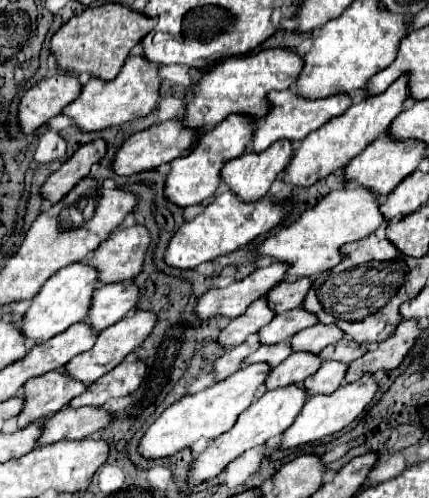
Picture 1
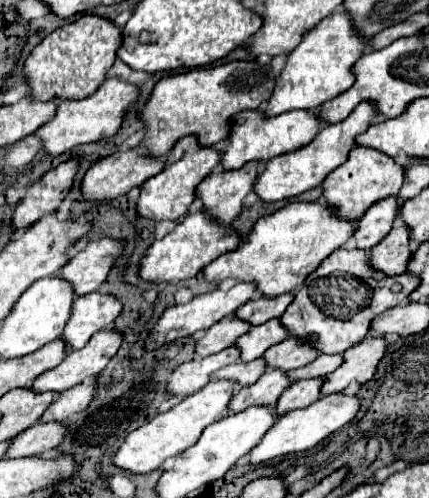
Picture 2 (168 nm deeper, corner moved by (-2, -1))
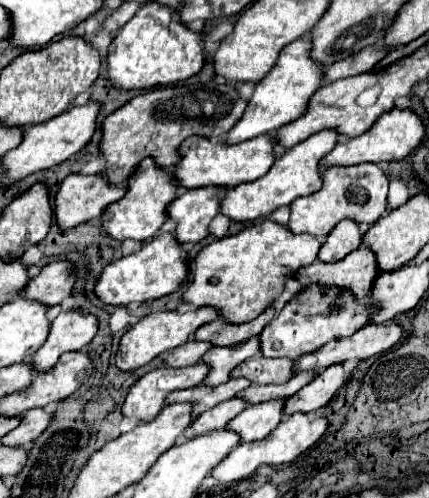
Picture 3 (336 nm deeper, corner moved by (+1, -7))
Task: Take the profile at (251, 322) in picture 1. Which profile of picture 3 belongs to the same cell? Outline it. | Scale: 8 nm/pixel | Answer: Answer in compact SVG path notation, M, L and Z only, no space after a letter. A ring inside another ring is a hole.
M187 340L187 344L181 344L177 346L167 358L167 366L171 368L183 368L183 366L191 366L191 364L197 364L201 360L201 356L211 350L213 346L207 344L207 342L199 342L199 340Z

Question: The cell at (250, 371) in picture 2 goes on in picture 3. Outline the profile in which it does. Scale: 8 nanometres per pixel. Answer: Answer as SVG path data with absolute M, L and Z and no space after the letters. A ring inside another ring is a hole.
M231 378L227 384L221 384L221 386L193 386L189 390L179 390L179 392L173 392L171 398L167 398L169 404L175 404L175 402L193 402L193 418L197 418L199 414L203 414L205 410L209 408L215 408L217 404L221 404L223 400L229 400L229 398L235 398L241 390L249 388L251 382L247 378Z

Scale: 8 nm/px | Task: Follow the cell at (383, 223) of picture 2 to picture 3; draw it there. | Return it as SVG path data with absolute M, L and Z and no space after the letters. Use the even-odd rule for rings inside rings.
M341 220L333 228L331 236L327 236L327 240L323 242L323 248L319 250L319 260L321 262L339 262L349 252L359 248L361 242L363 242L361 224L357 224L355 220Z

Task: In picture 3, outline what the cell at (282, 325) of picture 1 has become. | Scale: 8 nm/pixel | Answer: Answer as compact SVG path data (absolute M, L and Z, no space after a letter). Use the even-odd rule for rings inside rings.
M253 336L241 344L235 344L235 346L215 346L211 348L211 352L207 352L207 356L203 356L203 362L205 364L211 364L211 376L207 376L203 382L209 384L209 386L217 386L217 384L223 384L231 378L231 372L241 364L245 362L247 358L255 356L261 352L261 342L259 342L259 336Z

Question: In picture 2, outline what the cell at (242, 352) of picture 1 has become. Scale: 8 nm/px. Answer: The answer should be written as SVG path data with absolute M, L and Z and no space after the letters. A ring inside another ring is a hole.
M230 346L218 354L212 354L208 358L196 358L190 362L184 362L174 368L170 378L166 380L166 394L176 398L186 398L194 394L196 390L204 388L210 382L210 374L234 364L240 360L240 352L236 346Z

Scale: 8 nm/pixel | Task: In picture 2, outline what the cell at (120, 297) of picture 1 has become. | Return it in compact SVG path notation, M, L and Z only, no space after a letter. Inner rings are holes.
M86 294L78 296L72 314L66 322L66 330L62 332L62 342L66 342L66 350L82 348L92 334L108 328L114 318L120 314L122 304L110 294Z

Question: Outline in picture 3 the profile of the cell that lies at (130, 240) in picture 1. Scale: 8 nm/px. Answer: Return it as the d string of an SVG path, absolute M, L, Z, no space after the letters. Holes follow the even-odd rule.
M59 260L51 262L37 276L33 276L33 280L25 288L25 294L27 298L55 306L73 294L75 282L77 276L73 274L73 262Z

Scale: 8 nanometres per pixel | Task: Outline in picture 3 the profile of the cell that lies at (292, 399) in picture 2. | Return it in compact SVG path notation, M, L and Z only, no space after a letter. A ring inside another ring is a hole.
M277 398L277 400L253 404L251 408L247 408L247 412L239 414L237 420L231 420L227 428L239 432L243 436L243 442L261 440L269 436L269 432L277 428L277 424L283 420L285 402L287 398Z

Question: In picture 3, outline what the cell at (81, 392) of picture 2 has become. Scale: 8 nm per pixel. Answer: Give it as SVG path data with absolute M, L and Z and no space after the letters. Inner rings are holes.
M33 408L21 416L21 424L15 430L11 430L1 440L1 444L5 444L5 446L29 446L35 438L39 438L49 428L51 420L53 420L51 412L47 412L43 408Z

